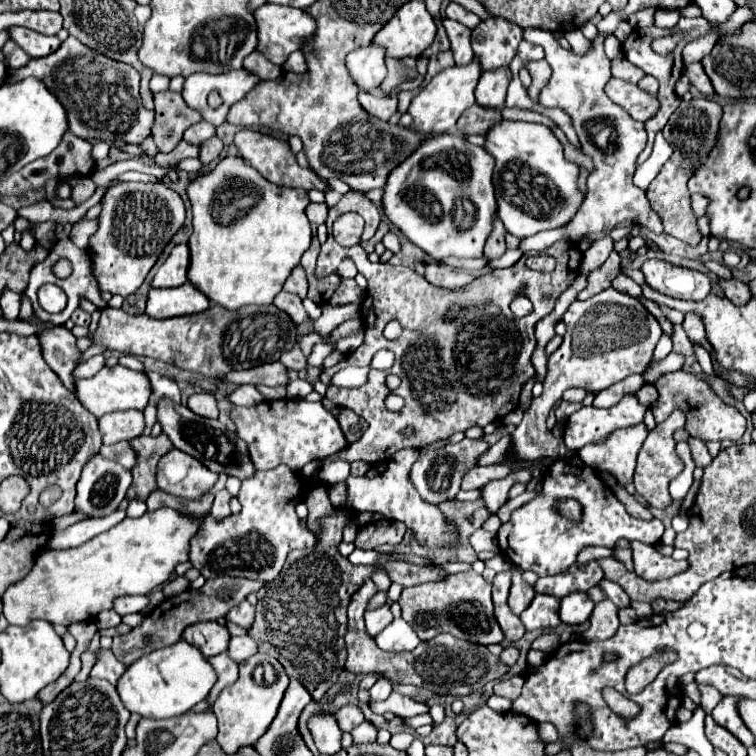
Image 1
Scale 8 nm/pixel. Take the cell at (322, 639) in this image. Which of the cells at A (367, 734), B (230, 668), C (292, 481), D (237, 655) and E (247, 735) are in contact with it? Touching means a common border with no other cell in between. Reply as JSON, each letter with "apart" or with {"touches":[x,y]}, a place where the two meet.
{"A":"apart","B":"apart","C":{"touches":[287,556]},"D":{"touches":[254,640]},"E":{"touches":[276,660]}}

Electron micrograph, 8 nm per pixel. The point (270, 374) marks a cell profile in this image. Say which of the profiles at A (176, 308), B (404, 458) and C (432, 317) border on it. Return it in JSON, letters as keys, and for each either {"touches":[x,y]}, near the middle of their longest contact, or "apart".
{"A":"apart","B":"apart","C":"apart"}

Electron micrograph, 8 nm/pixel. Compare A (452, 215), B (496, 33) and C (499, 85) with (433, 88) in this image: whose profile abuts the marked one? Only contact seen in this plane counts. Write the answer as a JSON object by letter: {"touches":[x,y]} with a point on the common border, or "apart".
{"A":{"touches":[441,133]},"B":{"touches":[478,63]},"C":{"touches":[474,88]}}

